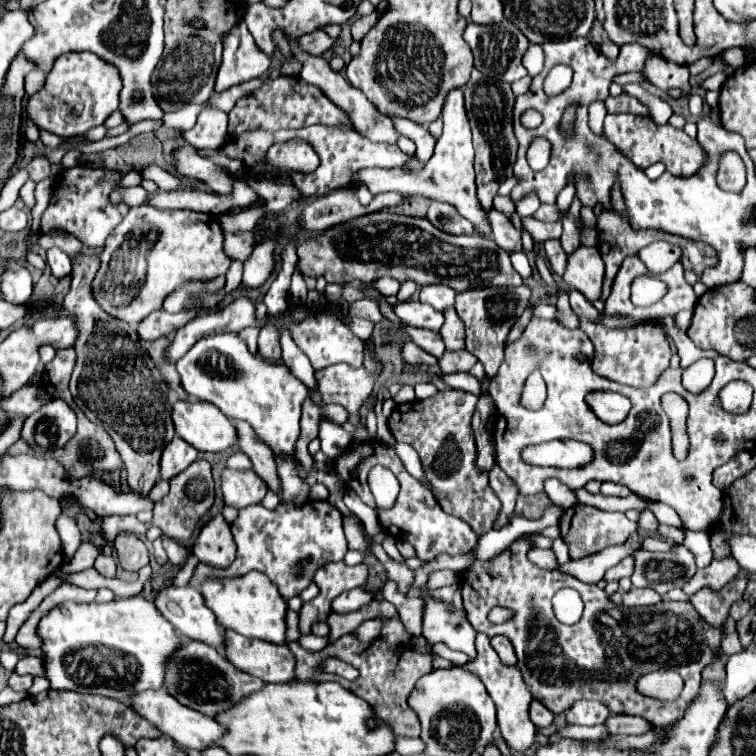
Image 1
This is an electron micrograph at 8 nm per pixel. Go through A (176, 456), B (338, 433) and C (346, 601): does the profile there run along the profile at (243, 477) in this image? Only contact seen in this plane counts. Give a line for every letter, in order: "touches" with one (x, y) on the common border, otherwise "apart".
A: apart
B: apart
C: apart

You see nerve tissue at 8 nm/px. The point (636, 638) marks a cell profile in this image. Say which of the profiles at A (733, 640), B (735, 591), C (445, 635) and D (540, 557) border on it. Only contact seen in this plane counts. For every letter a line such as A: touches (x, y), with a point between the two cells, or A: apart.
A: touches (723, 637)
B: touches (703, 617)
C: touches (469, 621)
D: touches (531, 562)

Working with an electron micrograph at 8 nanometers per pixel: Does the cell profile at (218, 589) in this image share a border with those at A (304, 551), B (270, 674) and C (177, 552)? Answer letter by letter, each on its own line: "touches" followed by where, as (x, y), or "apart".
A: touches (246, 574)
B: touches (255, 638)
C: apart

